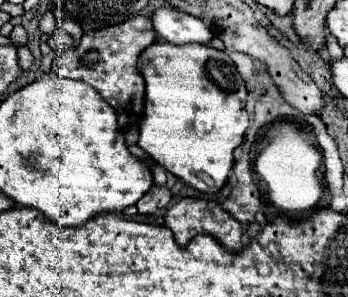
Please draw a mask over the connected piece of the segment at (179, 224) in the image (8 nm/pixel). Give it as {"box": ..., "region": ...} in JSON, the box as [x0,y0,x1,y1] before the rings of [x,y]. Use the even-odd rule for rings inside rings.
{"box":[164,197,244,249],"region":[[[184,197],[180,203],[176,203],[174,207],[170,207],[166,211],[166,217],[164,217],[166,225],[172,229],[174,233],[174,239],[178,241],[178,245],[186,245],[192,237],[200,235],[200,233],[208,233],[208,235],[216,235],[216,239],[224,245],[224,247],[230,247],[230,249],[242,249],[242,233],[244,233],[244,227],[240,225],[240,221],[236,221],[218,201],[212,201],[212,199],[198,199],[198,197]]]}

